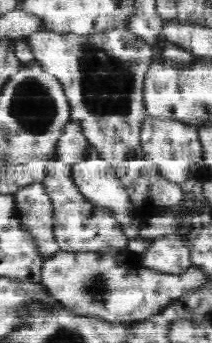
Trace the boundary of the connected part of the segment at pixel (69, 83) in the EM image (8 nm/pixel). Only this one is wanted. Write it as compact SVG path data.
M112 29L94 34L78 35L70 32L44 31L29 36L34 58L64 85L71 114L74 120L81 122L88 143L92 142L102 154L112 156L112 166L116 168L121 184L124 184L130 203L134 207L145 206L172 207L185 198L185 192L176 183L166 180L154 166L146 164L141 143L141 130L148 116L145 103L145 78L150 62L152 47L148 46L129 29Z

